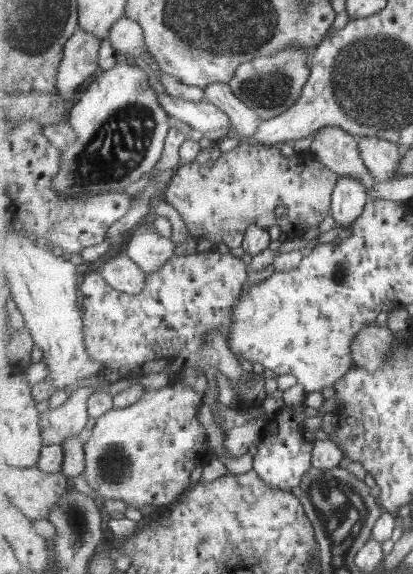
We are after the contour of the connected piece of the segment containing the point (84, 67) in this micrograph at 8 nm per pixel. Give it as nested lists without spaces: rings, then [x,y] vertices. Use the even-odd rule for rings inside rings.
[[[78,28],[66,42],[64,59],[57,75],[59,93],[66,102],[72,102],[78,89],[100,70],[100,45],[102,41],[98,37],[86,33],[82,28]]]

